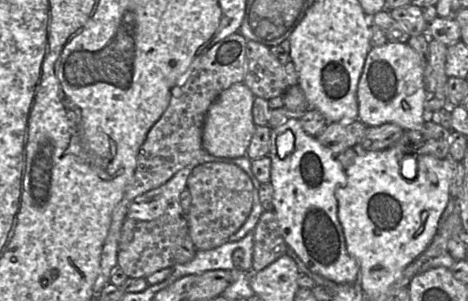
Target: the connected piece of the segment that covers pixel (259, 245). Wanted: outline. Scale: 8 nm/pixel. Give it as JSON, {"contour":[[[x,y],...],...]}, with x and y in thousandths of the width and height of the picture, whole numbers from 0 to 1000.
{"contour":[[[562,701],[541,764],[536,907],[558,900],[613,841],[588,711]]]}

